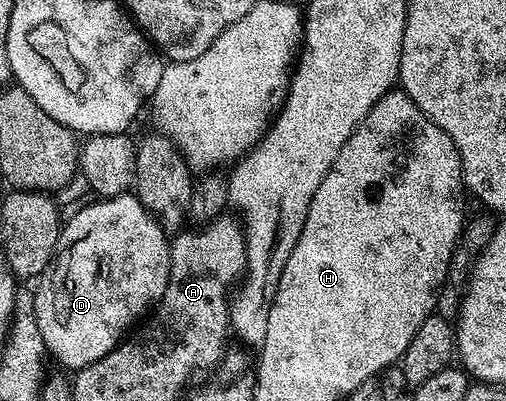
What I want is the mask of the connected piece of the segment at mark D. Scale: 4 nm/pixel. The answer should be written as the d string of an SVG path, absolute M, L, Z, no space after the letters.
M126 192L114 198L93 201L97 202L83 207L70 222L68 219L62 225L57 253L35 286L35 317L42 332L43 344L46 351L52 357L54 354L69 372L95 364L95 360L107 356L107 352L117 347L134 329L133 321L141 317L144 319L151 308L161 301L163 292L167 292L171 272L170 235L145 209L136 193Z

